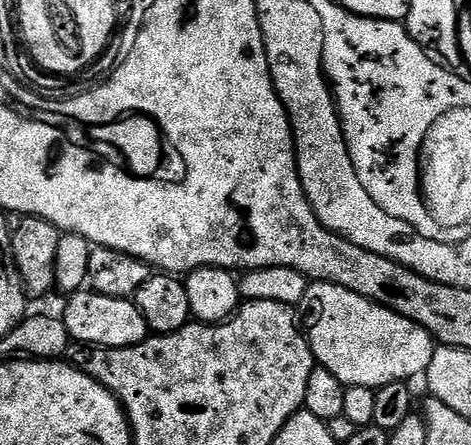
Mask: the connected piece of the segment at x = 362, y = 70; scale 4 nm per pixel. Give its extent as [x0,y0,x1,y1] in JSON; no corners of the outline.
[325,19,449,243]

